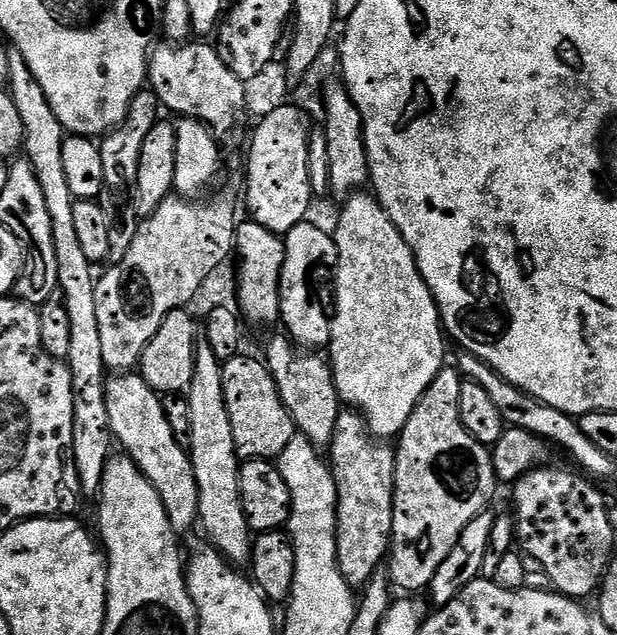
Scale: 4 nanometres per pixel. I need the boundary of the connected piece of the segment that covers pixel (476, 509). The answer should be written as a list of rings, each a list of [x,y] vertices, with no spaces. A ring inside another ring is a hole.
[[[446,365],[431,381],[427,393],[415,405],[407,425],[402,429],[395,443],[395,485],[393,486],[393,538],[387,552],[388,578],[394,588],[402,587],[405,593],[421,593],[428,588],[435,577],[435,569],[447,561],[447,553],[455,549],[459,533],[479,512],[490,506],[489,498],[499,487],[499,480],[493,471],[490,448],[485,447],[463,425],[459,417],[459,389],[463,376],[456,366]]]

